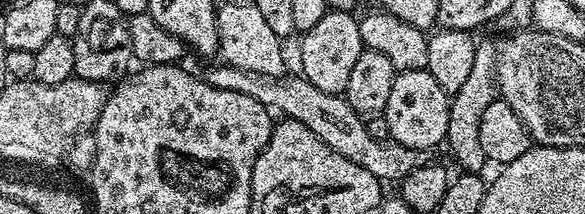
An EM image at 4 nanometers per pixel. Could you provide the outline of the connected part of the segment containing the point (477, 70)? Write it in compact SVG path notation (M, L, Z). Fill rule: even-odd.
M480 39L476 43L472 71L467 81L464 81L464 85L450 99L449 130L445 142L463 172L482 173L484 171L487 150L481 146L480 124L481 118L487 113L490 102L497 98L495 83L497 56L496 45Z

